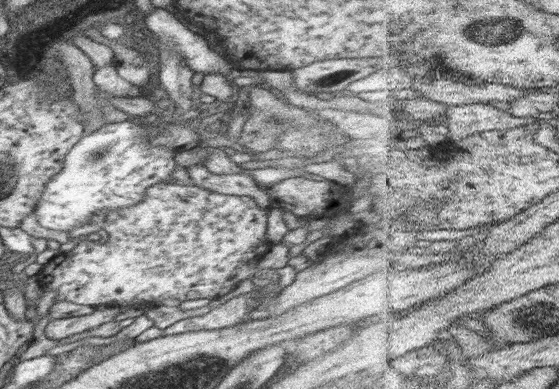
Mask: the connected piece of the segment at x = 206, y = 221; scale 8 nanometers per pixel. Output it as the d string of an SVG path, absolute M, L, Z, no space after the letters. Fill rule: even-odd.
M178 183L155 184L146 190L145 198L139 204L107 213L102 223L106 234L104 246L96 246L95 242L83 238L72 250L44 264L35 278L44 291L57 292L56 301L66 300L83 306L127 304L130 308L146 308L151 304L161 305L167 298L177 298L180 302L199 298L216 299L231 292L242 280L256 280L262 273L260 270L263 268L257 267L257 264L273 246L266 239L268 214L269 210L258 206L250 196L221 195Z

